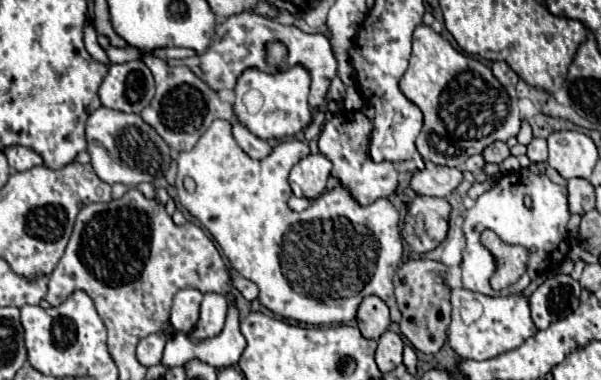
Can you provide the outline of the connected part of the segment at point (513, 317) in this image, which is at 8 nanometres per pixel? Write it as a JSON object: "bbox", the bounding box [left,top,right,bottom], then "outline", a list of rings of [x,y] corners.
{"bbox":[449,289,537,359],"outline":[[[453,289],[451,305],[453,317],[449,325],[449,343],[463,359],[493,359],[505,351],[519,347],[525,339],[537,333],[537,327],[533,325],[527,309],[527,297],[487,297],[483,293],[473,293],[467,289]]]}

